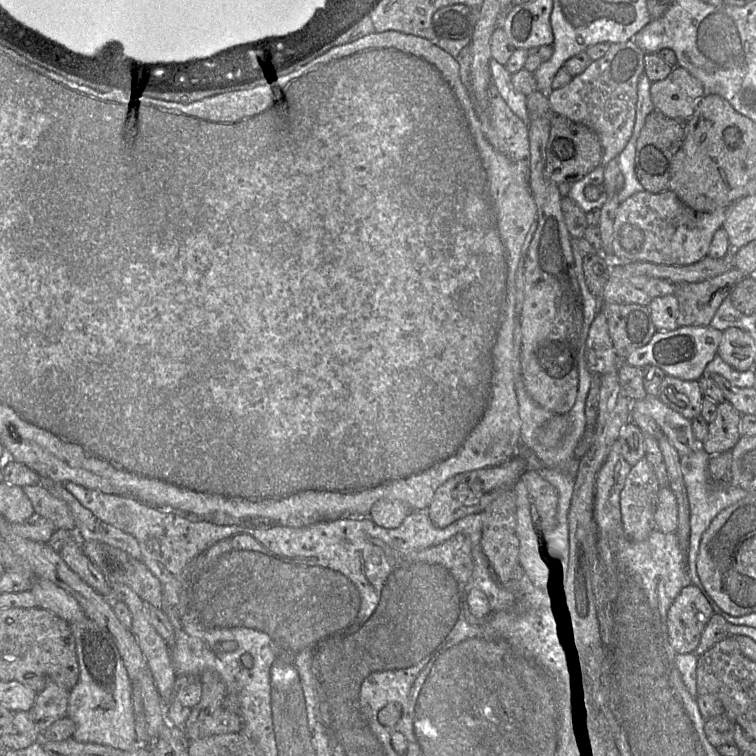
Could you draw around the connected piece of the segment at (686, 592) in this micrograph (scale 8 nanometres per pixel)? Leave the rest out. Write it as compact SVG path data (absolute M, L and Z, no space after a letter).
M690 584L675 598L667 612L667 634L677 654L692 654L701 634L714 614L699 589Z

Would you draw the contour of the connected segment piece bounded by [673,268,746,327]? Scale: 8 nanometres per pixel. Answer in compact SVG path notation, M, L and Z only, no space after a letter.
M733 268L709 280L675 284L673 295L679 302L678 326L709 326L721 303L744 278L741 271Z

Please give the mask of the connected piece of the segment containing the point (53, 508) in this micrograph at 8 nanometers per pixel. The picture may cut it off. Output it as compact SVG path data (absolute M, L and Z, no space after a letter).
M45 485L23 486L22 489L30 499L36 514L51 520L56 529L76 533L75 520L68 505L53 495Z

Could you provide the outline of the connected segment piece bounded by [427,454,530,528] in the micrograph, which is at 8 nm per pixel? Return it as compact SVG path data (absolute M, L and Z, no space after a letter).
M517 454L502 465L458 474L436 490L427 508L428 517L435 527L444 528L466 516L480 514L503 491L514 487L523 473L529 470L526 461Z

